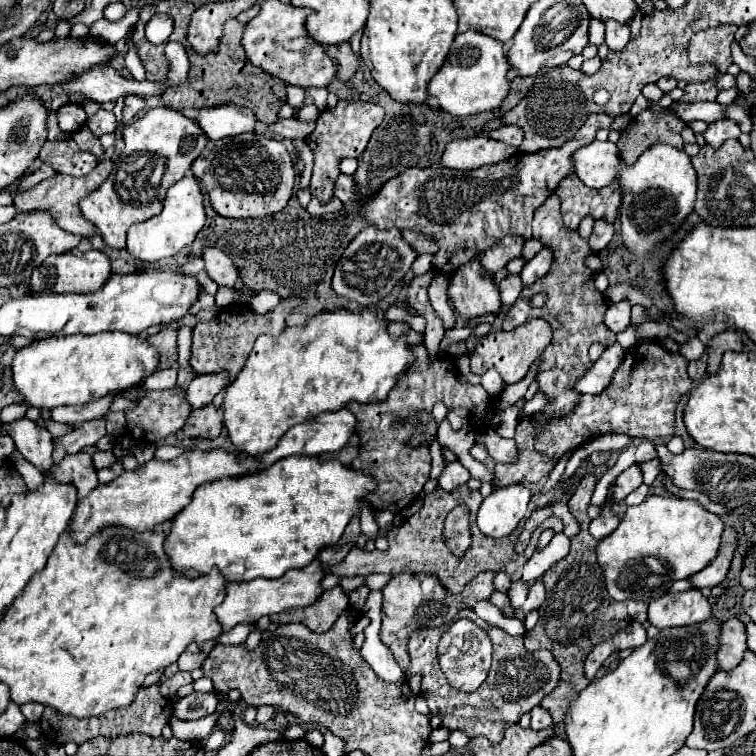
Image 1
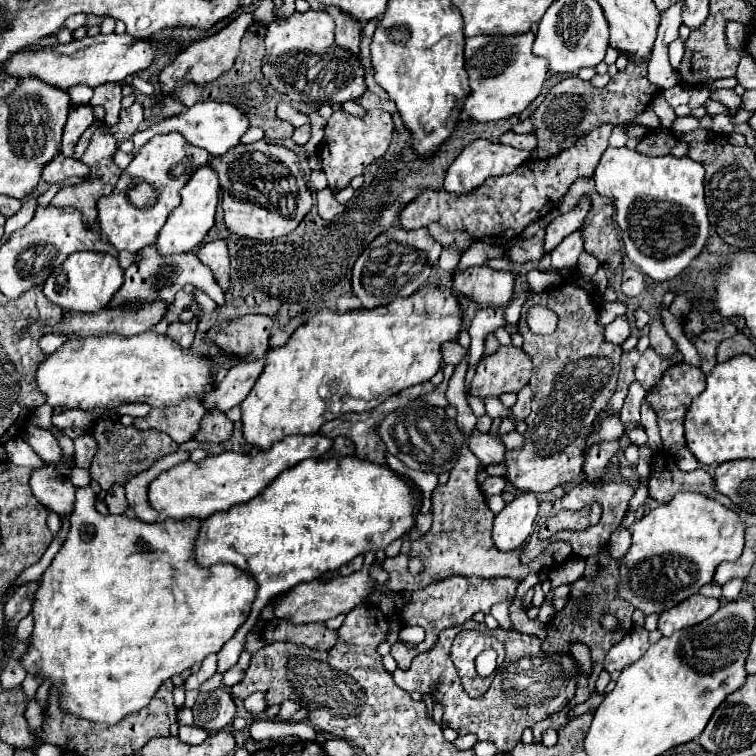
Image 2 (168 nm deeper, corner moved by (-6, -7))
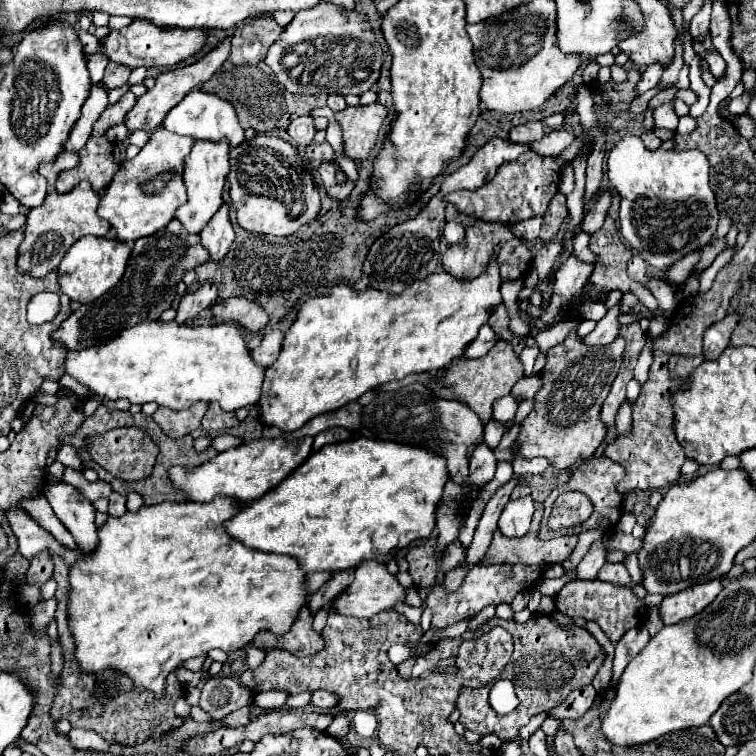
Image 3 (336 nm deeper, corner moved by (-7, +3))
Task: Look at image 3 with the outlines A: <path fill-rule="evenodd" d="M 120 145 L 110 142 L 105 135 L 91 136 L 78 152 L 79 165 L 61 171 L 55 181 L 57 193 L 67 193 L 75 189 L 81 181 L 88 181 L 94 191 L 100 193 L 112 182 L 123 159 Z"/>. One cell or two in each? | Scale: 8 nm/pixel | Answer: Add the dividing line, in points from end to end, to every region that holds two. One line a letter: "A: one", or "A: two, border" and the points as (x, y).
A: one

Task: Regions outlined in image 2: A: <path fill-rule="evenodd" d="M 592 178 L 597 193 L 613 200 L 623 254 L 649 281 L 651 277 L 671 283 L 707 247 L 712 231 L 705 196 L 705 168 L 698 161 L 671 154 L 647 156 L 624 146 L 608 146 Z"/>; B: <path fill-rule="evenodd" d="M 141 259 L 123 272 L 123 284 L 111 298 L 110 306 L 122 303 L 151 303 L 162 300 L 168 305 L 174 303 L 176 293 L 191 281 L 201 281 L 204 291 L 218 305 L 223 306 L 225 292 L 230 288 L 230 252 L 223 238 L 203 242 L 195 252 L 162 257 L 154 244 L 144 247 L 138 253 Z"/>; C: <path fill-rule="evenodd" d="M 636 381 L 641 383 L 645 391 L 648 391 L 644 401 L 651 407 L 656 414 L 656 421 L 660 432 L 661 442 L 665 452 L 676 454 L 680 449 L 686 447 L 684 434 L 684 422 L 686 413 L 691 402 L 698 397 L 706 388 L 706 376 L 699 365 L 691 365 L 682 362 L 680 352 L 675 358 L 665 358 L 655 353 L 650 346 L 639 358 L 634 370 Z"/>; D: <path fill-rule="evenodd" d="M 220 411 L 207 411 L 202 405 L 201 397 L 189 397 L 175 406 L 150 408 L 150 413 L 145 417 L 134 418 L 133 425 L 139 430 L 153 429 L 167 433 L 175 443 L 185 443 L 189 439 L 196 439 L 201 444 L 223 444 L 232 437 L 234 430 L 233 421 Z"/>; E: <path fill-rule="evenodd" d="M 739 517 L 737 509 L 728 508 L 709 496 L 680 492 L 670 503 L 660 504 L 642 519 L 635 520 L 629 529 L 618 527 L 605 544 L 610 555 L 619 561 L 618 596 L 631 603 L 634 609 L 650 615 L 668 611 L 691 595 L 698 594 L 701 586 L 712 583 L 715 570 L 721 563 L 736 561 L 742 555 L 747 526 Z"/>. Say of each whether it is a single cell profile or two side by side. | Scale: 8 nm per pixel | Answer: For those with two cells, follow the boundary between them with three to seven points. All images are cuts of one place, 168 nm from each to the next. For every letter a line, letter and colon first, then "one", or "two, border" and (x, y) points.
A: one
B: two, border (195, 252), (195, 255), (211, 272), (214, 280), (224, 292)
C: two, border (681, 362), (677, 361), (669, 366), (662, 373), (656, 385), (648, 391)
D: two, border (207, 411), (200, 420), (194, 438)
E: two, border (629, 529), (631, 536), (630, 544), (627, 547), (626, 553), (618, 560)

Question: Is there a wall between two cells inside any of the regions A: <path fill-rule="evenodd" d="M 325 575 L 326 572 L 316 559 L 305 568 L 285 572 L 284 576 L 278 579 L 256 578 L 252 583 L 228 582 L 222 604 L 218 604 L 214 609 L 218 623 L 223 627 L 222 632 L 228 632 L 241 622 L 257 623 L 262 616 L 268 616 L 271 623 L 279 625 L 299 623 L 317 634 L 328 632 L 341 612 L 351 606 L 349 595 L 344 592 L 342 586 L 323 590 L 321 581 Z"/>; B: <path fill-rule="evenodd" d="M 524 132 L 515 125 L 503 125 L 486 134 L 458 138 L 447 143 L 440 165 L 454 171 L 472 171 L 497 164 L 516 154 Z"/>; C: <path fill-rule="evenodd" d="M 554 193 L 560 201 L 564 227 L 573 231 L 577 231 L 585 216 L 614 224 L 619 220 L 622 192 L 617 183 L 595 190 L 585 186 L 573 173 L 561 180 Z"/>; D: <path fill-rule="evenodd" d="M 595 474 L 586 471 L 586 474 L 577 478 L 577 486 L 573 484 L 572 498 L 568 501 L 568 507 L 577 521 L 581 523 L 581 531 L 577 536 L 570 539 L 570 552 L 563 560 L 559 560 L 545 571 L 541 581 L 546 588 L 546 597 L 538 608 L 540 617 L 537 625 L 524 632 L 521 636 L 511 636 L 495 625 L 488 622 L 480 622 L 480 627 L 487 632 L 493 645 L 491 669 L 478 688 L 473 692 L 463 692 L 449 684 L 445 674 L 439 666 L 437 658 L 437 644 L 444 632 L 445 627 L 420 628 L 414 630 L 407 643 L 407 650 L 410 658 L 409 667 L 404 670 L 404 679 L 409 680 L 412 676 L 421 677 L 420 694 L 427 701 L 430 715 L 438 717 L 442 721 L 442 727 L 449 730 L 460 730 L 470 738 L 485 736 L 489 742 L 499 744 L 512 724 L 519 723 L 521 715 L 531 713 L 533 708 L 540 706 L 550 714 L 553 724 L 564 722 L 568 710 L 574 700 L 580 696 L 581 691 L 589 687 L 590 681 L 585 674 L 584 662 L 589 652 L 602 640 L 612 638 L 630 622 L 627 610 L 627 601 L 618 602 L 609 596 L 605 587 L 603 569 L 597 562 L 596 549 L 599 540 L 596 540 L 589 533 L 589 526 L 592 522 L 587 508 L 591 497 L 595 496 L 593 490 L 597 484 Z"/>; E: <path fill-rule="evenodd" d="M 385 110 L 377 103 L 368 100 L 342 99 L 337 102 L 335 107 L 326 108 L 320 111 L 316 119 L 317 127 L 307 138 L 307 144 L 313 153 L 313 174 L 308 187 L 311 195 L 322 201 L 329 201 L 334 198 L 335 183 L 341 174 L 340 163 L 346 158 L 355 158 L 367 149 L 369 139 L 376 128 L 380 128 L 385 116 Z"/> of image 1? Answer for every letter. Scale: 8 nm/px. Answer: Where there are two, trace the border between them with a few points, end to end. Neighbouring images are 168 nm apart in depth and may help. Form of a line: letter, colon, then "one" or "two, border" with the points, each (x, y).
A: two, border (324, 590), (318, 600), (307, 607), (288, 609), (268, 616)
B: two, border (484, 134), (501, 141), (517, 147)
C: one
D: two, border (524, 635), (523, 644), (530, 651), (548, 649), (559, 666), (556, 686), (539, 705)
E: one

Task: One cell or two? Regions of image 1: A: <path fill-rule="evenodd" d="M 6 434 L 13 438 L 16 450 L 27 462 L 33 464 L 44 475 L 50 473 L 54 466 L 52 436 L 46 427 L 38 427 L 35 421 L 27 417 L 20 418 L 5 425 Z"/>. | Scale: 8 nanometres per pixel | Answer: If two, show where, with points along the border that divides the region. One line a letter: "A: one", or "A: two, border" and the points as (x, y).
A: one

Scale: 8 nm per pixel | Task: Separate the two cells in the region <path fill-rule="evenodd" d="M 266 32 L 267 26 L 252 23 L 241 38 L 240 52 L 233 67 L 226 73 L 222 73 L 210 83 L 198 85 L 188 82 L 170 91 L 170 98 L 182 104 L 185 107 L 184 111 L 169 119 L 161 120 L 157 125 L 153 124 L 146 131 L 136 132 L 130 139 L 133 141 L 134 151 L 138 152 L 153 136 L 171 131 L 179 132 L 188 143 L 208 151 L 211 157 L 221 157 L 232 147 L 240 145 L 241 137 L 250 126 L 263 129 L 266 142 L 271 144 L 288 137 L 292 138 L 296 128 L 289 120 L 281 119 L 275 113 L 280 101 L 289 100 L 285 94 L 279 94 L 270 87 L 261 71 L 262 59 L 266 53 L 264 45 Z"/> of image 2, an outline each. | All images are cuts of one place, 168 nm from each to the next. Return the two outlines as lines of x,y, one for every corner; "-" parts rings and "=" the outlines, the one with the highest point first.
252,23
241,38
240,52
233,67
230,67
226,73
222,73
210,83
198,85
188,82
184,83
183,86
175,87
174,90
170,91
170,98
175,99
185,108
192,107
192,105
200,101
211,100
232,103
243,112
246,112
251,127
260,127
265,131
266,142
274,144
277,141
288,139
288,137
292,138
296,128
293,127
289,120
281,119
275,113
280,101
288,102
289,100
285,94
279,94
273,87
270,87
269,82
267,82
261,71
262,59
264,59
266,53
266,46
264,45
266,32
267,26
265,27
261,23
=
200,101
192,107
185,108
183,112
174,117
161,120
157,125
153,124
146,131
136,132
130,140
133,141
134,151
138,152
153,136
177,131
187,139
188,143
208,151
211,157
221,157
232,147
240,145
241,137
249,128
250,121
246,112
232,103

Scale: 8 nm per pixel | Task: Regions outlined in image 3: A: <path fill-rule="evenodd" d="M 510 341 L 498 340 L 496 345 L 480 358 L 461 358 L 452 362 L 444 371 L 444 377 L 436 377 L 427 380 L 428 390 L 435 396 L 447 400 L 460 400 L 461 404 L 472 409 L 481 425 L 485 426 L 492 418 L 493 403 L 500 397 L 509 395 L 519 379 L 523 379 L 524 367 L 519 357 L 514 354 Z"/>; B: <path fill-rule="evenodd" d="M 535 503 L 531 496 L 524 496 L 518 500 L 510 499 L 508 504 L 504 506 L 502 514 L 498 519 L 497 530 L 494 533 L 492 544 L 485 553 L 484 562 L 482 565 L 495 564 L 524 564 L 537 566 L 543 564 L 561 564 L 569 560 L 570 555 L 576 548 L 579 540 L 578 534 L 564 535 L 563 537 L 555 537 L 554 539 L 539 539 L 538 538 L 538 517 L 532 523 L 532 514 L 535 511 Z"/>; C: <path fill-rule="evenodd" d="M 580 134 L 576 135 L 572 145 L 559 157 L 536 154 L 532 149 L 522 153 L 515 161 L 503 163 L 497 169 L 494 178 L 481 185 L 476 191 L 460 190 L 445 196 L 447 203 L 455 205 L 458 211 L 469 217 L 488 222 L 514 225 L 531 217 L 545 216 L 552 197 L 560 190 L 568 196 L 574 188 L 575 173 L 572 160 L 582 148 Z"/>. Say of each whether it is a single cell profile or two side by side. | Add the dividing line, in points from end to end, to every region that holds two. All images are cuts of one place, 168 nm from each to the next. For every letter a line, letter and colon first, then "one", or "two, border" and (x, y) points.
A: one
B: two, border (529, 528), (520, 537), (506, 536), (497, 530)
C: two, border (571, 163), (567, 163), (562, 168), (558, 185), (559, 189)

